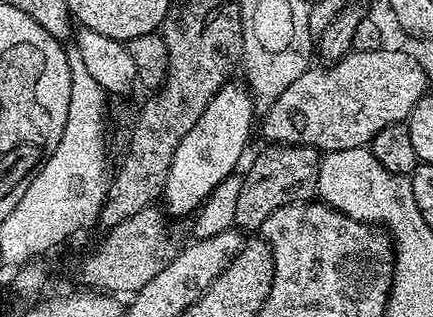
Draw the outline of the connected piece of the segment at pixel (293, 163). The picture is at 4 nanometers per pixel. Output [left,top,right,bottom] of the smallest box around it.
[234,144,322,229]

